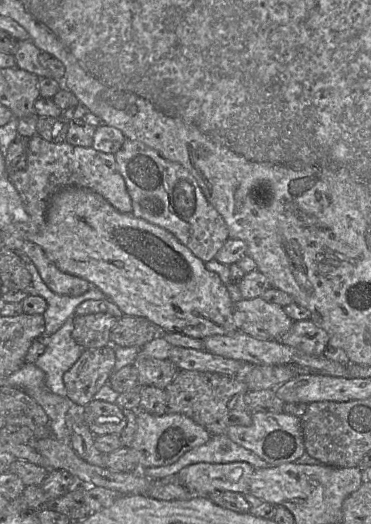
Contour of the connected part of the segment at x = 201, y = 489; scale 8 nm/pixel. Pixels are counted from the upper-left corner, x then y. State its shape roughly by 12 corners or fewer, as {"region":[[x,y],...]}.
{"region":[[246,462],[196,463],[177,476],[192,496],[249,492]]}

